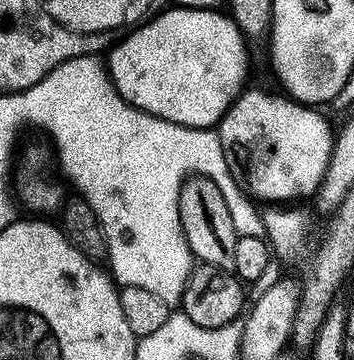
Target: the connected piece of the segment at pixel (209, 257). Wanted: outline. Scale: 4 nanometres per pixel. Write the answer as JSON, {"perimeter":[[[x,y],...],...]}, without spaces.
{"perimeter":[[[191,175],[186,178],[178,200],[180,223],[186,236],[185,248],[203,265],[233,270],[236,259],[236,243],[239,235],[233,226],[231,212],[225,207],[224,198],[210,176]]]}

